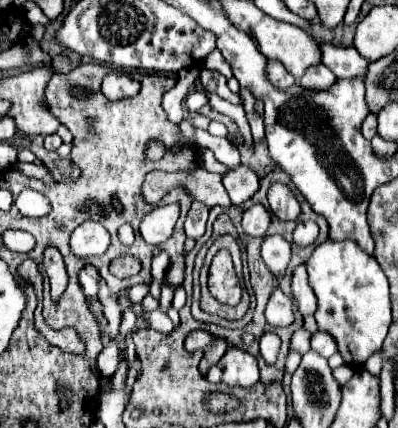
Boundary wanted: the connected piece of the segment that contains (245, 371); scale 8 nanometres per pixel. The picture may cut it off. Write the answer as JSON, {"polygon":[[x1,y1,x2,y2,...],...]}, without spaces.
{"polygon":[[230,346,220,362,208,370,206,378,210,382,224,382,228,386,252,386,260,378,258,360,252,354]]}

